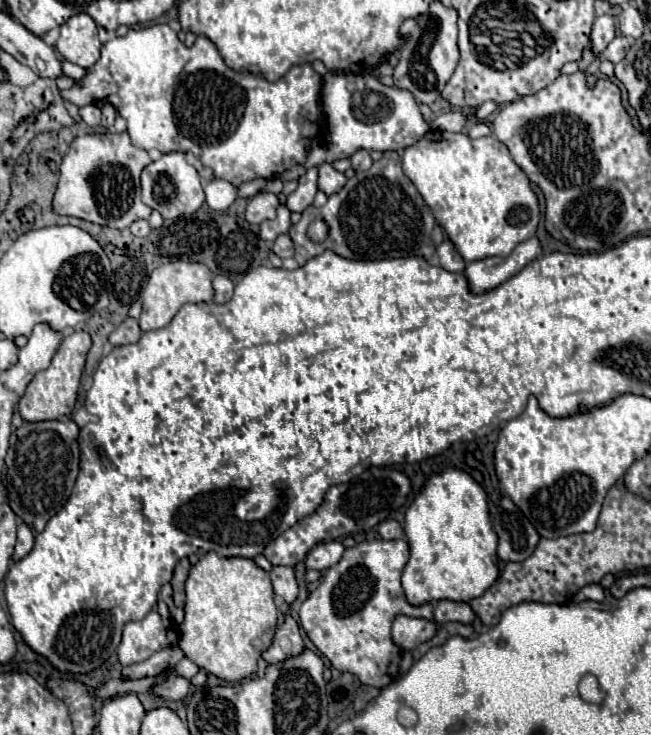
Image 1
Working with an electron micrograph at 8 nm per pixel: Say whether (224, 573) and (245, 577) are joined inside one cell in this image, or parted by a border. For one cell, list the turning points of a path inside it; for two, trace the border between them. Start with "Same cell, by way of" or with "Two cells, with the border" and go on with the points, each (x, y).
Same cell, by way of (234, 580)

